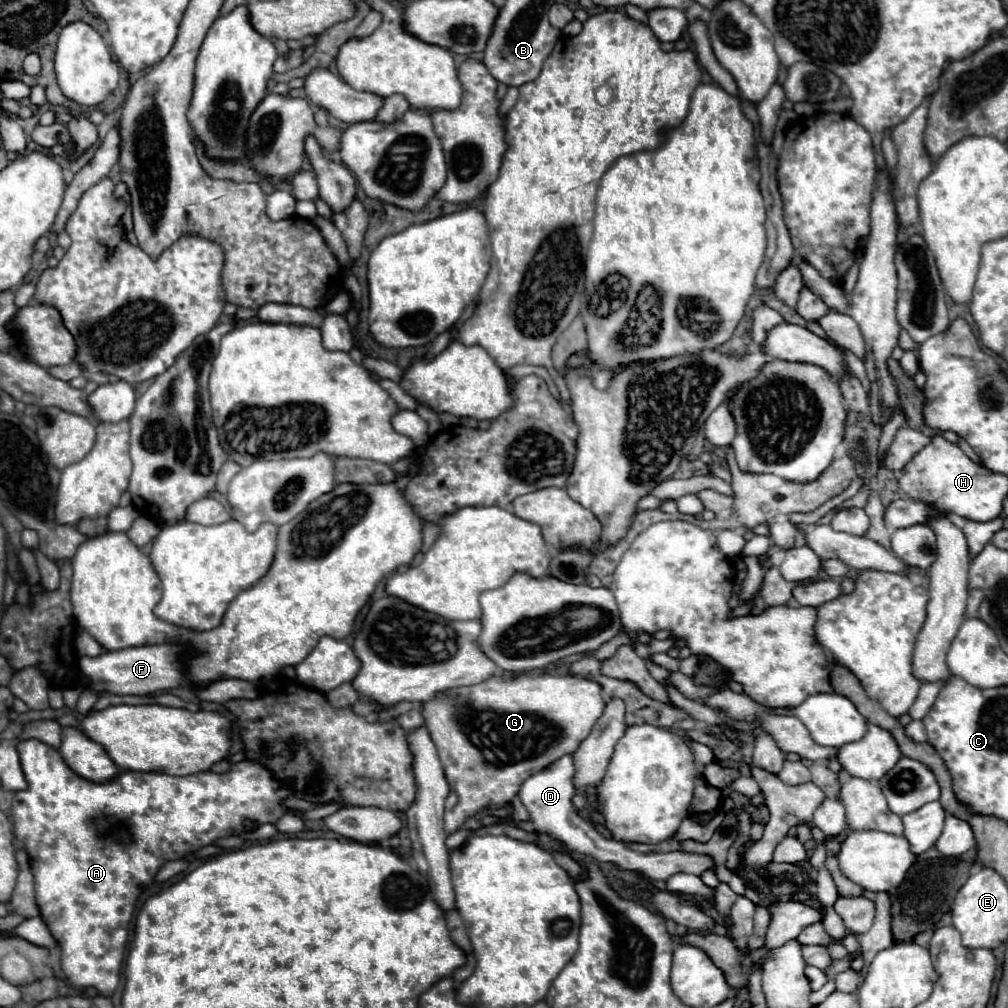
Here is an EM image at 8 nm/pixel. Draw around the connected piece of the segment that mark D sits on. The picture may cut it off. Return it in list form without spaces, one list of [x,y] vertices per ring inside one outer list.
[[[570,755],[560,757],[558,761],[554,761],[552,765],[548,765],[546,769],[538,771],[536,775],[528,777],[522,787],[520,787],[520,799],[524,803],[524,807],[530,813],[530,821],[524,823],[524,831],[542,831],[548,833],[552,837],[556,837],[558,841],[562,841],[572,853],[586,853],[590,857],[594,857],[596,861],[604,861],[604,863],[614,863],[620,869],[626,871],[638,871],[650,879],[668,879],[680,871],[684,873],[692,873],[692,875],[702,875],[706,869],[714,867],[714,861],[708,855],[696,855],[696,853],[682,853],[682,851],[672,851],[672,853],[636,853],[632,849],[628,849],[624,843],[610,839],[608,835],[602,835],[598,829],[594,829],[586,819],[582,819],[576,809],[572,807],[572,797],[574,797],[574,785],[572,785],[572,777],[574,777],[574,763]]]

